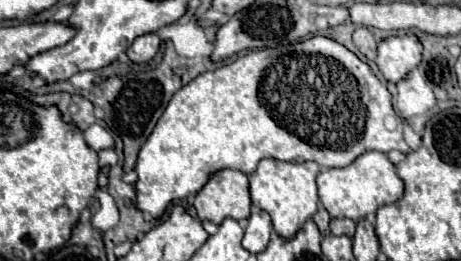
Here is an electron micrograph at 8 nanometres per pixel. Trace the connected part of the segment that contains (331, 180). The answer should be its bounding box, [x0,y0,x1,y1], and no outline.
[317,152,403,222]

